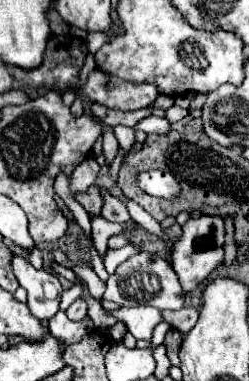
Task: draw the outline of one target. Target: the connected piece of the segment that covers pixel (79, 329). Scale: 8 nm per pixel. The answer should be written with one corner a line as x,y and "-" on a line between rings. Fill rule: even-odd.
59,311
51,321
49,321
49,333
57,337
57,341
63,341
61,345
71,345
81,341
81,337
85,333
89,333
91,329
95,329
93,321
89,317
85,317
83,321
69,321
65,311

